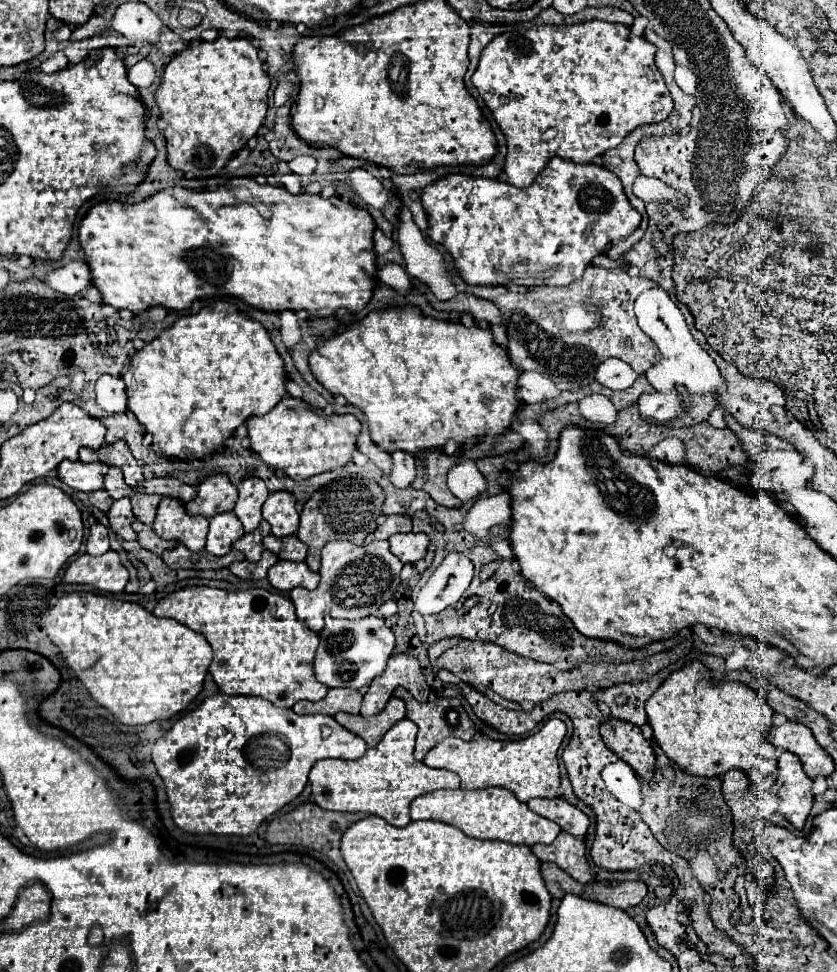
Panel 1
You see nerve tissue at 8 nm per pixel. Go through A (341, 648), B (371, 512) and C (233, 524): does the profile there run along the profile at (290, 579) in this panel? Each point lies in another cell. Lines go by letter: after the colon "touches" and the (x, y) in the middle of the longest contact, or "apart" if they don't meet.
A: apart
B: touches (310, 567)
C: apart

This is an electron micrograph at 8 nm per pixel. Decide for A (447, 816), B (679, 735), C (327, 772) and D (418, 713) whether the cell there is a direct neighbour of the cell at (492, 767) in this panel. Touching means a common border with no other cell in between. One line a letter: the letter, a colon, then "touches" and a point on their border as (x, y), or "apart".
A: touches (496, 786)
B: apart
C: touches (444, 768)
D: touches (442, 740)

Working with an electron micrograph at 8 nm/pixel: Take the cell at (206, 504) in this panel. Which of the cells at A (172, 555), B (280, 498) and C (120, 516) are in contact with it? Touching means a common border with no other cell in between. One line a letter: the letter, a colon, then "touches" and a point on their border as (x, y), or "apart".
A: apart
B: apart
C: apart

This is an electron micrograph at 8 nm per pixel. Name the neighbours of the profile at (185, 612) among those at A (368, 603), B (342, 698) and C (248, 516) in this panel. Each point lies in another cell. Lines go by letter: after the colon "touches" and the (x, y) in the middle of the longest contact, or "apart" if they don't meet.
A: touches (301, 618)
B: touches (311, 700)
C: apart

